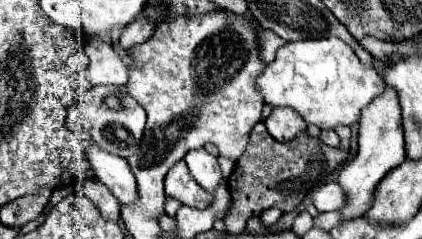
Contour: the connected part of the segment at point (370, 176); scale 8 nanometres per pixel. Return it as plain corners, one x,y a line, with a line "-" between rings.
386,88
382,96
378,96
374,102
370,102
370,106
366,106
366,110
362,110
360,130
358,130
358,154
350,164
346,164
340,170
338,176
338,184
346,194
346,206
338,210
342,220
354,220
364,216
374,202
374,190
380,184
380,180
392,168
396,168
404,158
406,158
406,148
404,148
404,130
400,120
398,96
392,88

